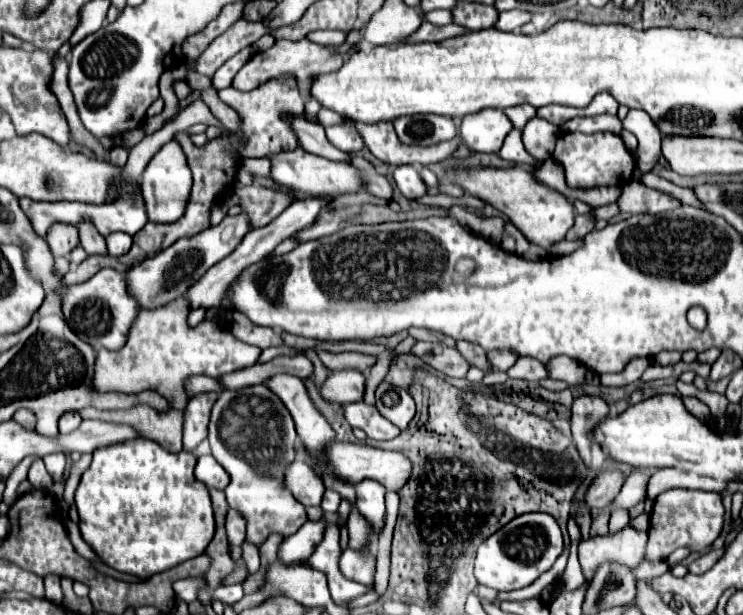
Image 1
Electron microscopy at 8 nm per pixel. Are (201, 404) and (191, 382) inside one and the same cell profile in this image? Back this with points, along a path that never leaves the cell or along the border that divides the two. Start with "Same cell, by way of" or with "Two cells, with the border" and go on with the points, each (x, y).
Two cells, with the border (189, 400), (196, 397), (196, 395), (201, 395), (202, 393), (214, 392), (218, 395)

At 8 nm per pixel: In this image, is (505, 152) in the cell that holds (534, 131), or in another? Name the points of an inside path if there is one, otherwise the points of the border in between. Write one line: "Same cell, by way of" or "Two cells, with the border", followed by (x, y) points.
Two cells, with the border (521, 130), (522, 141), (524, 142), (524, 147), (526, 148), (526, 151), (528, 151), (530, 155), (533, 155), (533, 158), (538, 158), (543, 162)

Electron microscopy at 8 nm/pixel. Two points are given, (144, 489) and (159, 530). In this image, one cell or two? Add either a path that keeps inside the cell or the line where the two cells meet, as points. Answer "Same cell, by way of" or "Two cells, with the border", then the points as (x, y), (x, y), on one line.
Same cell, by way of (158, 508)

